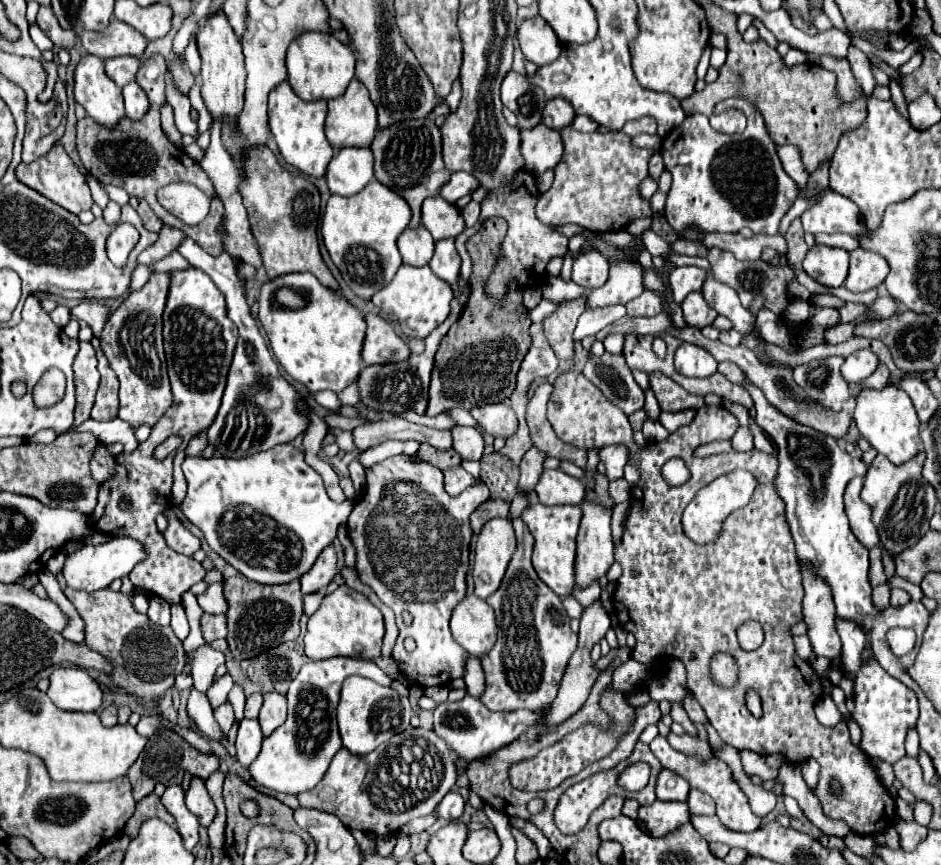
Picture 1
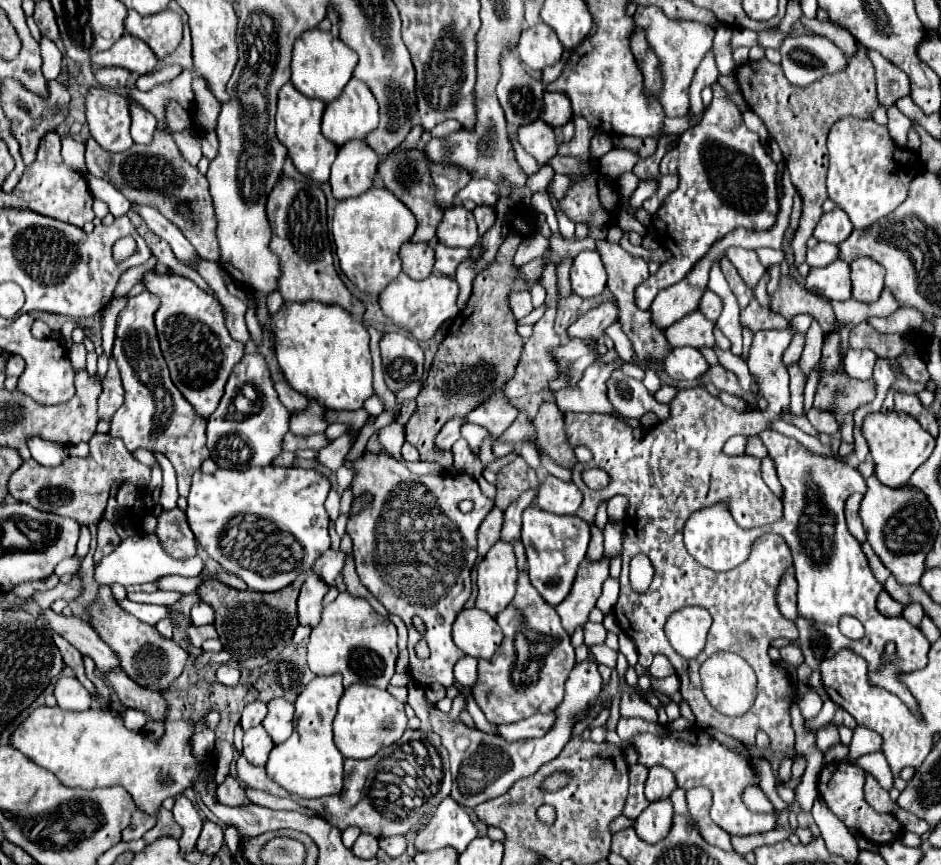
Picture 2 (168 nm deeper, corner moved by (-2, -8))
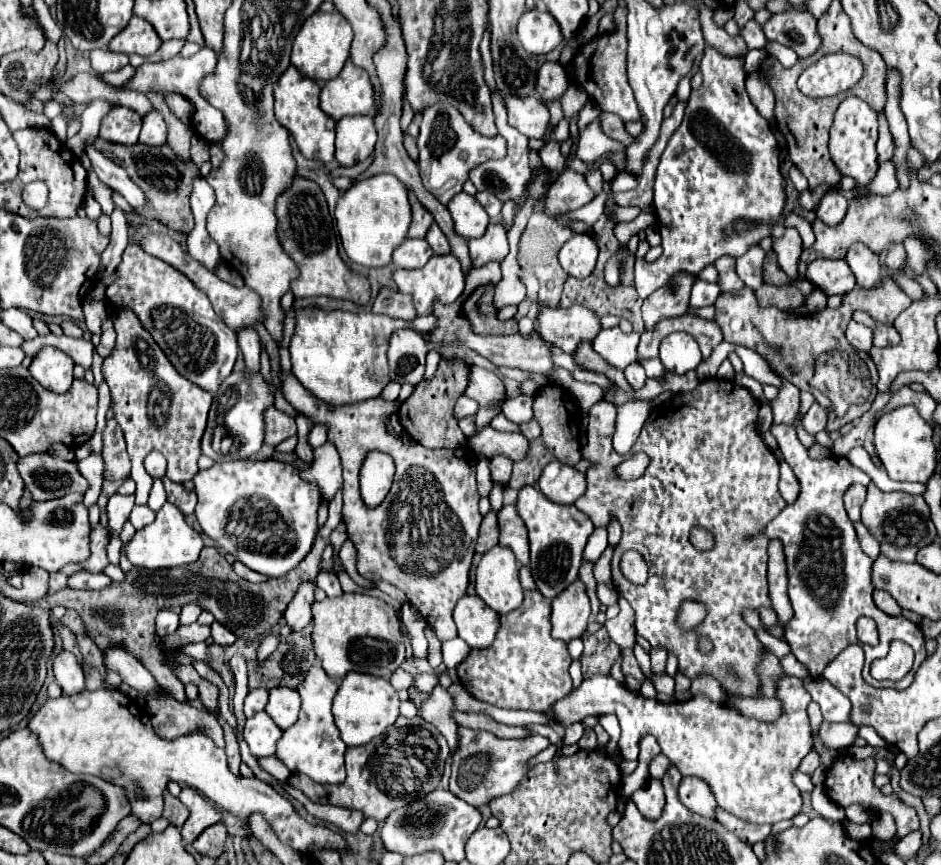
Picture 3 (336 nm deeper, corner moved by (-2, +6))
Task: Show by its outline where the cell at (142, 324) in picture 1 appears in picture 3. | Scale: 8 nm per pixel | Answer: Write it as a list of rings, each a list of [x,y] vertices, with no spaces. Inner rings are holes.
[[[131,310],[113,314],[117,342],[111,354],[103,360],[101,372],[111,388],[115,420],[119,422],[125,440],[127,454],[131,458],[131,478],[137,484],[135,504],[147,504],[151,490],[151,476],[143,468],[143,460],[149,452],[157,450],[167,458],[167,474],[171,482],[185,482],[197,474],[197,458],[201,456],[201,436],[207,422],[213,396],[187,378],[183,378],[155,344],[151,334],[141,326],[139,318]]]

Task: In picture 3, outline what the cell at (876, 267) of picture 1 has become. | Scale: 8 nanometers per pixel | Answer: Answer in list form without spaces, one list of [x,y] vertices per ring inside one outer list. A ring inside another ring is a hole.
[[[853,244],[847,250],[845,262],[853,270],[853,274],[857,278],[857,286],[861,286],[861,288],[873,288],[881,280],[879,254],[873,254],[873,250],[869,250],[867,246]]]

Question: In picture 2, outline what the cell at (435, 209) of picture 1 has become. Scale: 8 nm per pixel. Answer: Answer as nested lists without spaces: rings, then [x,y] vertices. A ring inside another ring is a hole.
[[[461,204],[447,208],[443,214],[443,220],[437,226],[437,242],[445,246],[461,246],[471,248],[479,240],[477,224],[469,210],[465,210]]]

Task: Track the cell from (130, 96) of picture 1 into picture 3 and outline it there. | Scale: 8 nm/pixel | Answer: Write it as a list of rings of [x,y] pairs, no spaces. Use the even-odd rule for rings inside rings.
[[[157,110],[149,112],[143,118],[143,130],[141,130],[139,142],[147,146],[163,146],[167,142],[167,126],[163,116]]]

